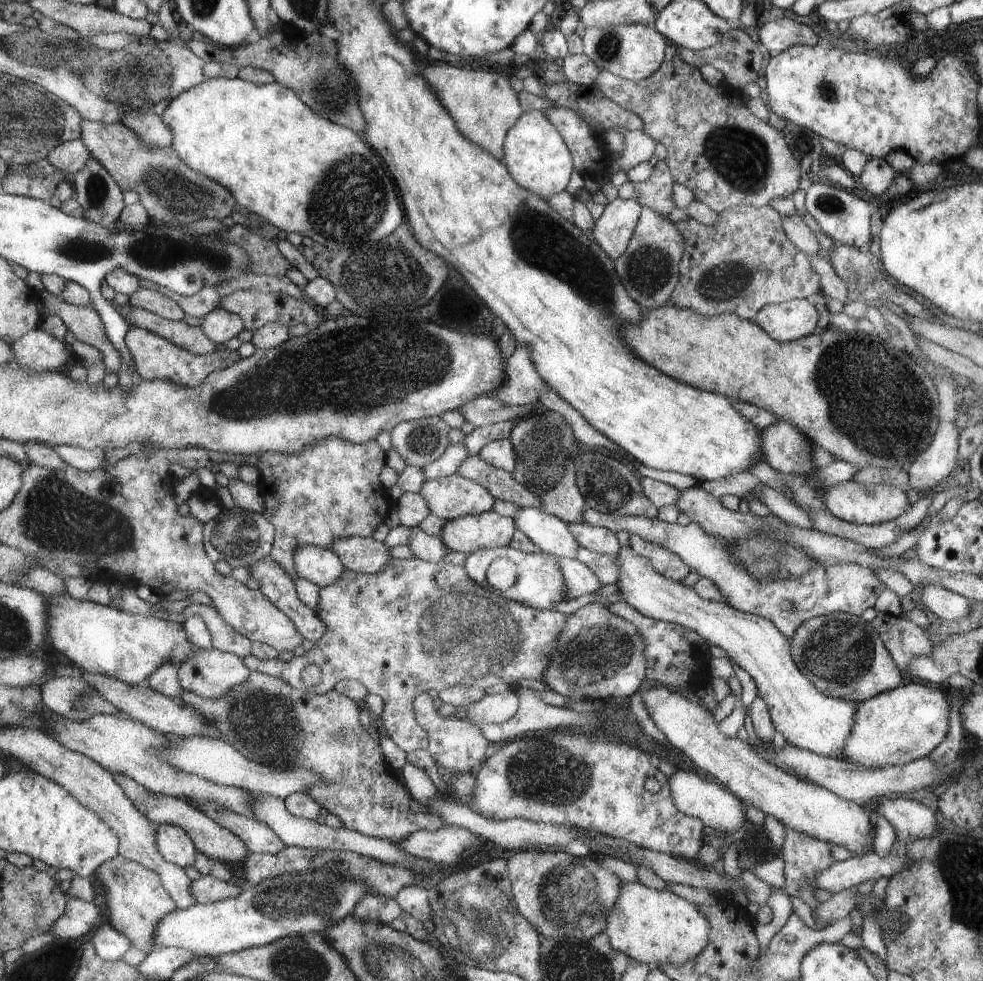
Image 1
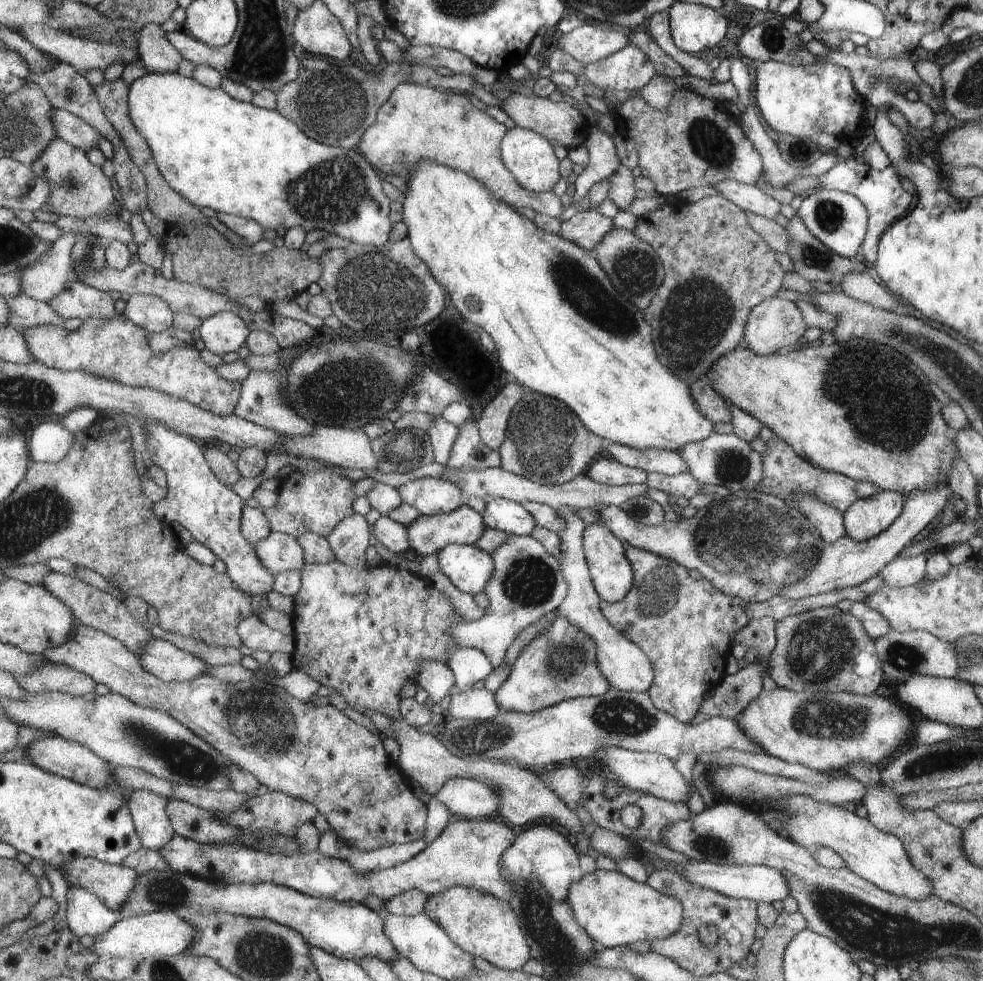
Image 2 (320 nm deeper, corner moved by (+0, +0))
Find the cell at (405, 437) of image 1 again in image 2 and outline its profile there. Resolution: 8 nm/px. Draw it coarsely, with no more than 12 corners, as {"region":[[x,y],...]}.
{"region":[[409,427],[372,441],[378,470],[414,472],[434,461],[427,430]]}

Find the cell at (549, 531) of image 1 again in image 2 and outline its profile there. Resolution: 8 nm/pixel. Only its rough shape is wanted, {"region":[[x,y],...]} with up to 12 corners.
{"region":[[491,499],[484,525],[506,534],[530,534],[535,519],[521,503]]}

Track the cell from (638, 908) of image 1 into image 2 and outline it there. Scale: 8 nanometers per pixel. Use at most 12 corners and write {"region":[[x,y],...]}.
{"region":[[595,869],[566,901],[603,948],[669,936],[681,903]]}

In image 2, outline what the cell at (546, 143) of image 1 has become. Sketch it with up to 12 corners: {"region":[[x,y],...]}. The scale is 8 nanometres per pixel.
{"region":[[514,127],[505,168],[527,191],[551,191],[559,162],[536,131]]}

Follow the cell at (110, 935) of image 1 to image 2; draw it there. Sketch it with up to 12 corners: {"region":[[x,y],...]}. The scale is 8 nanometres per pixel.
{"region":[[86,888],[66,892],[66,925],[77,936],[105,934],[121,911]]}

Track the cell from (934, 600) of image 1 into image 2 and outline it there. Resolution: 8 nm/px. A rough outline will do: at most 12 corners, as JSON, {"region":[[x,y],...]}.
{"region":[[928,553],[893,557],[878,573],[883,586],[908,587],[924,578]]}

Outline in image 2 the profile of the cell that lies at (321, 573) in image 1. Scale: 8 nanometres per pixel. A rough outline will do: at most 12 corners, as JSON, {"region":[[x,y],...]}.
{"region":[[271,531],[256,544],[275,574],[301,569],[305,550],[295,536]]}

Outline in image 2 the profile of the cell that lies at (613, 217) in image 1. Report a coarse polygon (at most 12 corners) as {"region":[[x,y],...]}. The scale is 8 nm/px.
{"region":[[587,210],[562,222],[557,235],[591,253],[612,228]]}

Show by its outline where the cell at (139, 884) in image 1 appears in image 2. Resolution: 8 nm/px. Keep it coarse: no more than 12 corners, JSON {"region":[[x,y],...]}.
{"region":[[75,857],[70,886],[122,910],[140,877],[133,868]]}

